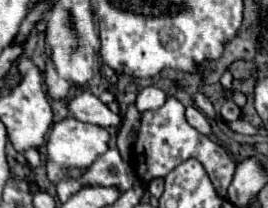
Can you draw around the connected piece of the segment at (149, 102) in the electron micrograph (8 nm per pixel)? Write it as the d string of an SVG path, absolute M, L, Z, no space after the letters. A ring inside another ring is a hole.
M146 86L138 92L138 100L136 100L136 108L140 112L146 112L146 110L156 110L164 104L166 100L166 92L162 92L160 88L156 86Z

